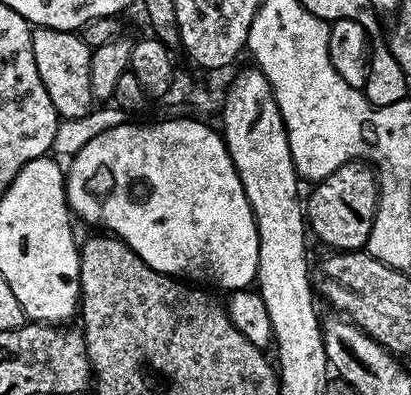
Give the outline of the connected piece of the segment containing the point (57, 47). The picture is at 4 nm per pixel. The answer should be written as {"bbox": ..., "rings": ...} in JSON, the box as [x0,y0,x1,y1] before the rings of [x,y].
{"bbox":[33,27,93,121],"rings":[[[36,27],[33,38],[33,58],[37,62],[37,74],[64,121],[79,120],[93,105],[89,74],[93,49],[75,32],[58,32],[52,28]]]}

